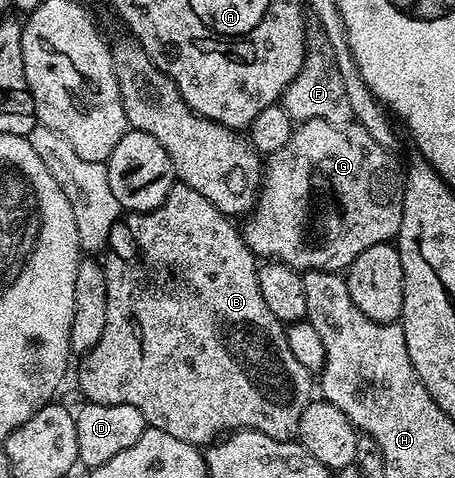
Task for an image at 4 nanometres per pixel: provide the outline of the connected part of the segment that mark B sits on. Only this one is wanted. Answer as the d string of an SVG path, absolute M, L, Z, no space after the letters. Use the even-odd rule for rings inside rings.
M179 181L173 182L166 201L158 209L128 213L122 221L117 221L108 238L108 259L103 260L106 273L106 327L102 329L98 345L94 345L94 349L90 349L79 360L80 368L76 371L76 383L87 402L98 405L134 405L134 409L142 413L147 426L162 429L162 433L170 433L170 437L178 437L178 441L197 445L211 445L225 433L245 429L266 433L266 437L275 439L292 441L297 438L302 413L314 395L314 379L310 372L302 369L294 353L290 353L285 324L280 323L274 313L270 313L270 308L262 298L262 289L258 289L257 256L244 244L243 234L237 224L235 227L232 223L235 222L223 215L213 203L206 201L202 193L194 193L194 189Z

